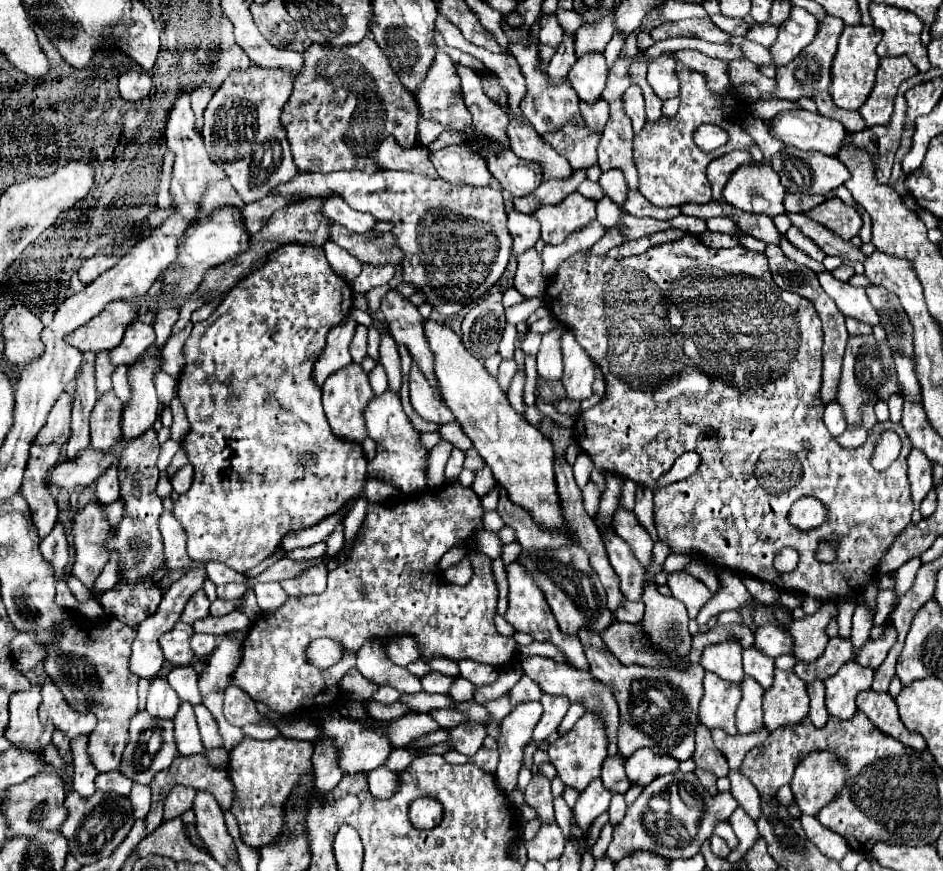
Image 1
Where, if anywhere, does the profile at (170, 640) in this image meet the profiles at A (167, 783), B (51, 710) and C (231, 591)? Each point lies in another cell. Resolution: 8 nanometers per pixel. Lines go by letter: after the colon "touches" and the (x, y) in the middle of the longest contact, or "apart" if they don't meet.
A: apart
B: apart
C: apart

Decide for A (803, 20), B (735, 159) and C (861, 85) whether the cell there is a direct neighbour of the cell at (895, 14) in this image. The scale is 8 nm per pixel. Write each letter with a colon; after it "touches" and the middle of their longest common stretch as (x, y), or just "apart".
A: apart
B: apart
C: touches (880, 39)

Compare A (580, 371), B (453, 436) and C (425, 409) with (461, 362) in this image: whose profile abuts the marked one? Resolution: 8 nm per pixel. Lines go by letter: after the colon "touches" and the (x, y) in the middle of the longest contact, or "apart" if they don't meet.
A: apart
B: touches (464, 432)
C: touches (446, 406)

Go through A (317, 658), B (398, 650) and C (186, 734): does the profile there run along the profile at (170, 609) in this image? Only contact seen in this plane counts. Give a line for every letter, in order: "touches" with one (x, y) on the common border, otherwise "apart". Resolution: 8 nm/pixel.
A: apart
B: apart
C: apart

